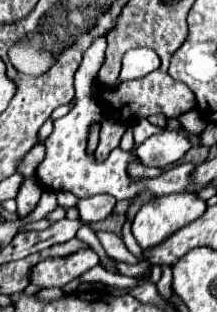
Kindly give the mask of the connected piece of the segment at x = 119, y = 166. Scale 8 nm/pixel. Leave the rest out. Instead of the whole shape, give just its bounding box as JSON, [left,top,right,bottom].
[36,35,194,199]

